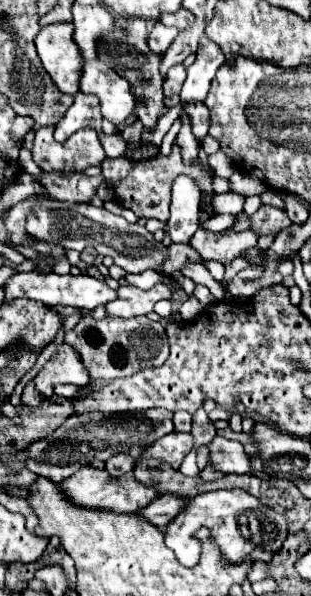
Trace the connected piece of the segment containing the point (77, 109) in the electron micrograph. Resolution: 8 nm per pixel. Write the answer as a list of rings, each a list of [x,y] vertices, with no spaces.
[[[75,94],[75,102],[59,120],[57,130],[55,130],[55,140],[67,140],[73,132],[79,128],[95,128],[97,132],[101,130],[101,110],[99,110],[99,98],[97,96],[87,96],[87,94]]]

